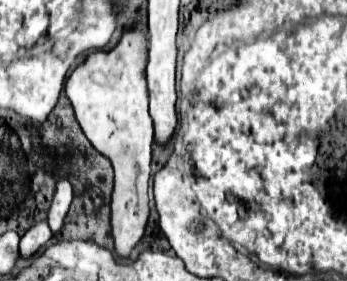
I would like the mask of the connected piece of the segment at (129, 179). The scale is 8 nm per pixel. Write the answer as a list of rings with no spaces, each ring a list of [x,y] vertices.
[[[141,24],[129,26],[113,50],[91,52],[65,82],[65,94],[75,110],[75,118],[87,140],[107,156],[115,170],[115,188],[111,194],[111,236],[115,254],[129,258],[137,242],[145,234],[149,220],[149,178],[151,178],[151,146],[153,122],[147,110],[147,78],[149,32]]]

